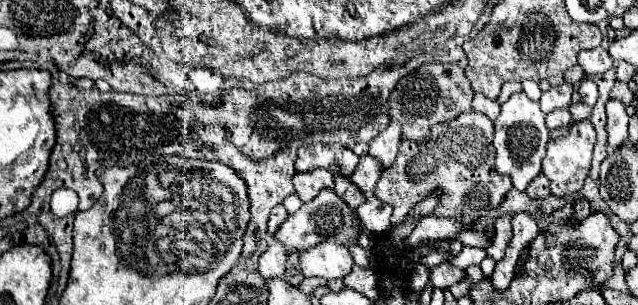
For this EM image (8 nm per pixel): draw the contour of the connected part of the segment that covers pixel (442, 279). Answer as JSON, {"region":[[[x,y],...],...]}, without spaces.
{"region":[[[448,263],[436,265],[430,269],[430,281],[434,287],[448,289],[452,283],[460,281],[464,277],[464,271]]]}

